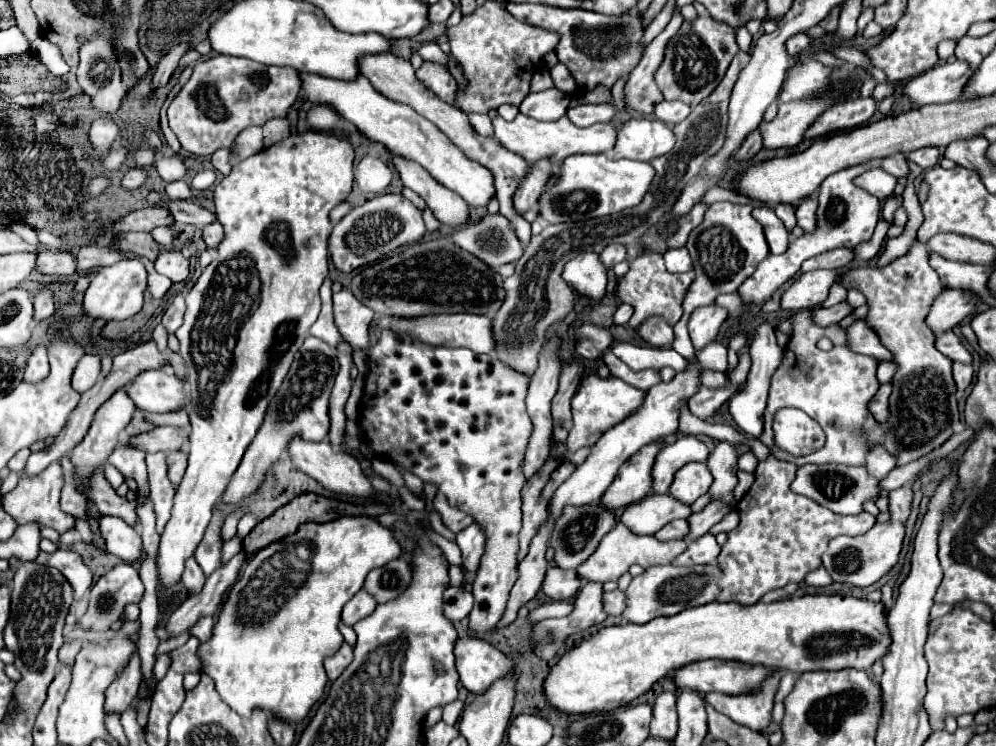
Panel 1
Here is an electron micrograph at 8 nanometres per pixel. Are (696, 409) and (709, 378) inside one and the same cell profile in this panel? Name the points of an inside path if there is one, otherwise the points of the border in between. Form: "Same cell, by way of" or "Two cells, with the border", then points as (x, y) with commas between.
Two cells, with the border (702, 385), (710, 389), (726, 388), (730, 386)

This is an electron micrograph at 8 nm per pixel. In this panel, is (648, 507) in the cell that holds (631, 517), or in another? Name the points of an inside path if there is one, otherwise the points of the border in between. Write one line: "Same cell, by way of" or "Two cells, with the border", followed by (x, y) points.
Same cell, by way of (639, 515)

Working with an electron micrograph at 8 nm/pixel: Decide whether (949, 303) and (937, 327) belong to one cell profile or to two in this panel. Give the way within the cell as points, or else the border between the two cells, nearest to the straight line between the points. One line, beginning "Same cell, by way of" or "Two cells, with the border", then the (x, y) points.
Same cell, by way of (940, 315)

